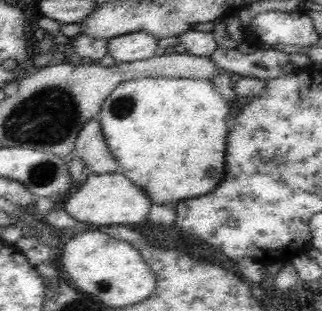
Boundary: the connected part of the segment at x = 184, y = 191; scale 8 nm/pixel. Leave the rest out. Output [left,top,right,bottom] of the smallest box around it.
[99,79,230,205]

